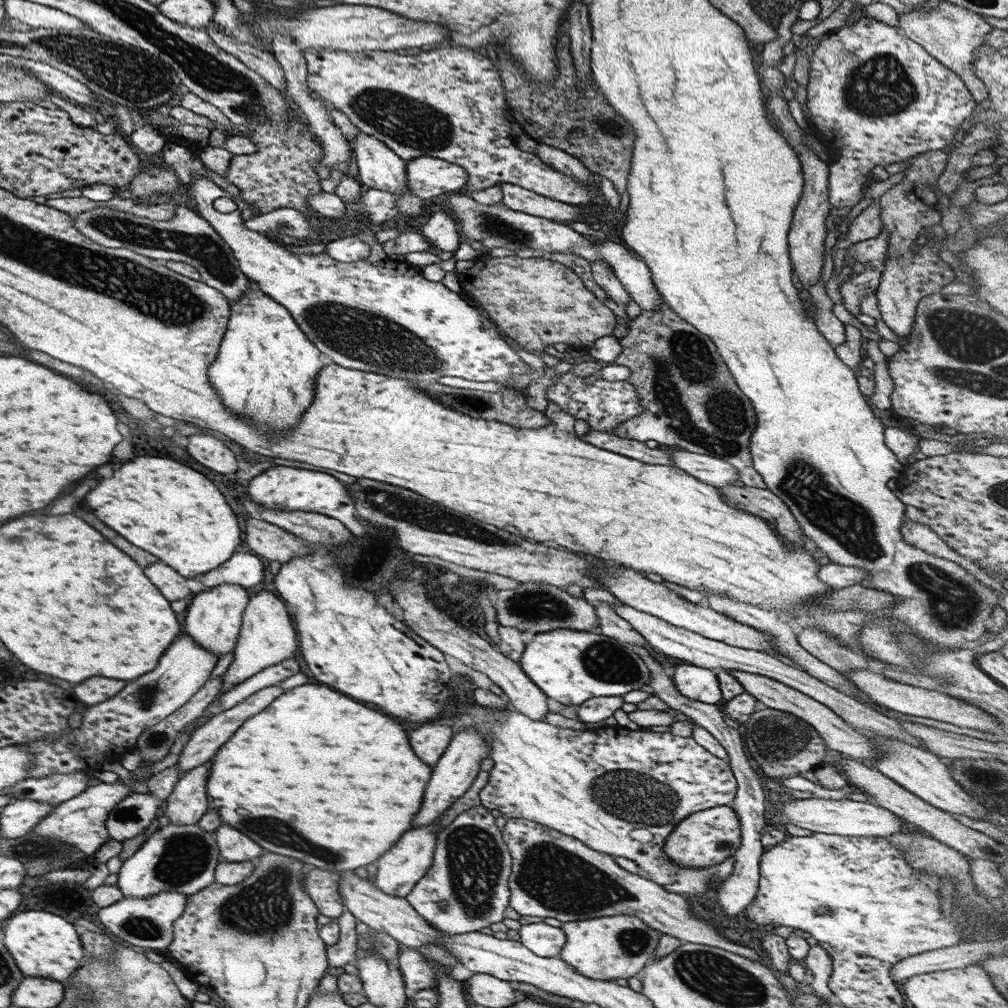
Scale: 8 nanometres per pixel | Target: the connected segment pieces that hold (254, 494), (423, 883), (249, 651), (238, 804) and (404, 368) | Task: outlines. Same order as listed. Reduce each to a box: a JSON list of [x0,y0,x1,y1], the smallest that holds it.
[[244,465,366,536],[404,804,511,937],[216,592,295,696],[205,684,429,873],[188,176,531,389]]

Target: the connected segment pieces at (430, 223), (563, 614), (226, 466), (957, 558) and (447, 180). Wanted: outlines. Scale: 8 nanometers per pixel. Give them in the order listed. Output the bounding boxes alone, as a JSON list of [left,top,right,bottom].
[[419,210,459,253],[493,582,598,632],[184,434,241,474],[900,520,1000,589],[405,156,467,200]]

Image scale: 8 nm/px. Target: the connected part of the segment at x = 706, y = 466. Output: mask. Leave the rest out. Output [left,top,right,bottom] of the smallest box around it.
[669,450,739,488]

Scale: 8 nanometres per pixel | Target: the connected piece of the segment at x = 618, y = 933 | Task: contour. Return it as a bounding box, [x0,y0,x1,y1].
[558,914,659,980]

